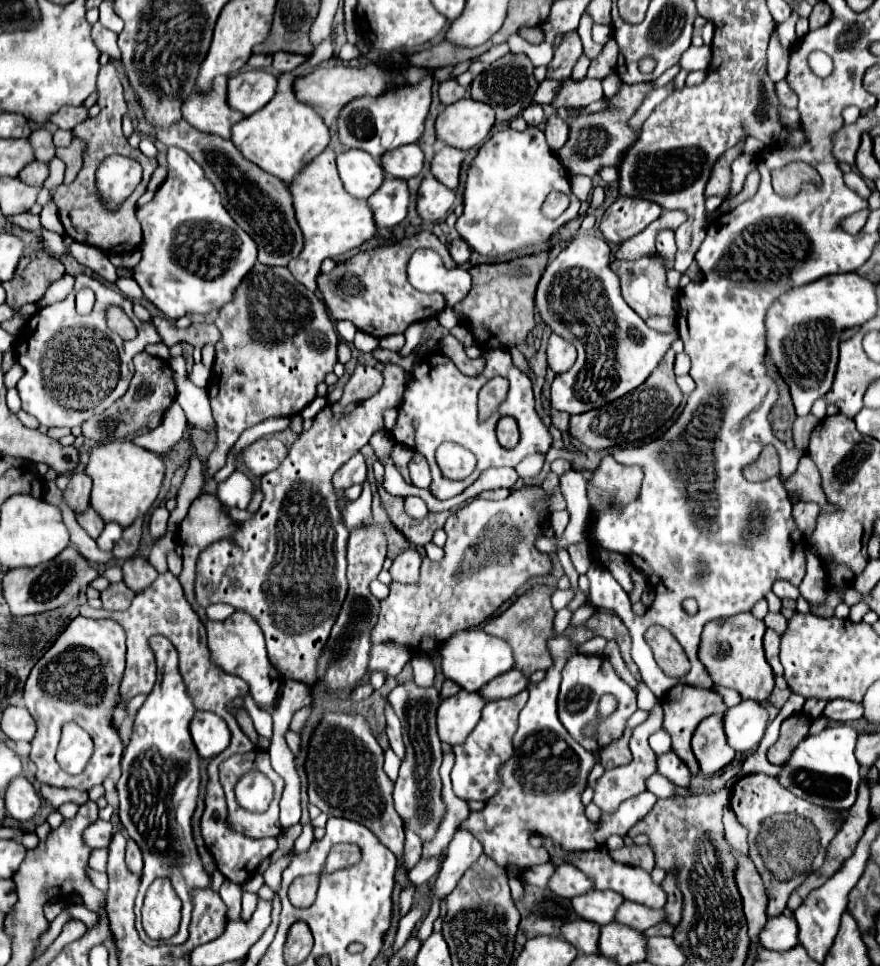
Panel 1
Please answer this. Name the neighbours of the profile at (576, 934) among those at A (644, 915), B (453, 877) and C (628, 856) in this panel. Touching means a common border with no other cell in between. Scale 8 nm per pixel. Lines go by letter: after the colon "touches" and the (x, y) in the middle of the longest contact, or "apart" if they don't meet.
A: apart
B: apart
C: apart

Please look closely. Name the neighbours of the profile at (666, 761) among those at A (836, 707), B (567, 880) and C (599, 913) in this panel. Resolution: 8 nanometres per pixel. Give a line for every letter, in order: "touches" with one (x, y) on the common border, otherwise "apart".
A: apart
B: apart
C: apart

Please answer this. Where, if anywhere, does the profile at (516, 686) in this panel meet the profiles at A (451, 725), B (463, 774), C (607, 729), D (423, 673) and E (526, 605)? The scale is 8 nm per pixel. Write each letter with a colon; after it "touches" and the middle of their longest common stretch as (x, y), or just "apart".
A: touches (481, 697)
B: touches (506, 697)
C: apart
D: apart
E: touches (521, 673)

